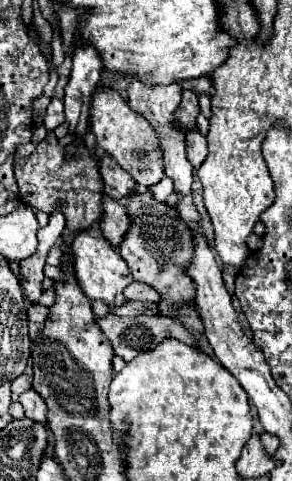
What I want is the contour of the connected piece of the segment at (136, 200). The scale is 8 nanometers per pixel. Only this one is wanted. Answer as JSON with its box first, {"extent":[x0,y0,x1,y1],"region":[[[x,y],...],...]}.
{"extent":[119,192,195,316],"region":[[[149,192],[133,194],[131,198],[125,198],[123,202],[131,216],[131,228],[125,234],[119,254],[129,264],[133,278],[139,282],[145,282],[153,286],[161,294],[159,312],[161,316],[169,316],[173,308],[179,308],[181,304],[193,304],[195,286],[193,280],[185,274],[187,264],[193,256],[193,240],[191,230],[179,220],[179,214],[175,208],[165,206],[163,202],[155,202]]]}

